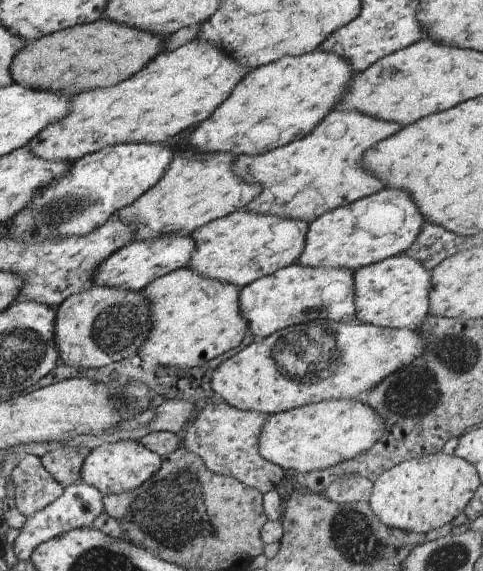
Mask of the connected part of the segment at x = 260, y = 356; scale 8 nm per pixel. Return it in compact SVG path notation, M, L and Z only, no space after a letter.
M313 320L277 330L266 338L254 339L232 357L227 357L214 370L210 386L215 399L240 410L274 414L305 404L328 399L355 399L375 387L382 379L400 367L411 363L425 349L421 331L409 328L379 327L373 324L341 323L335 320Z

